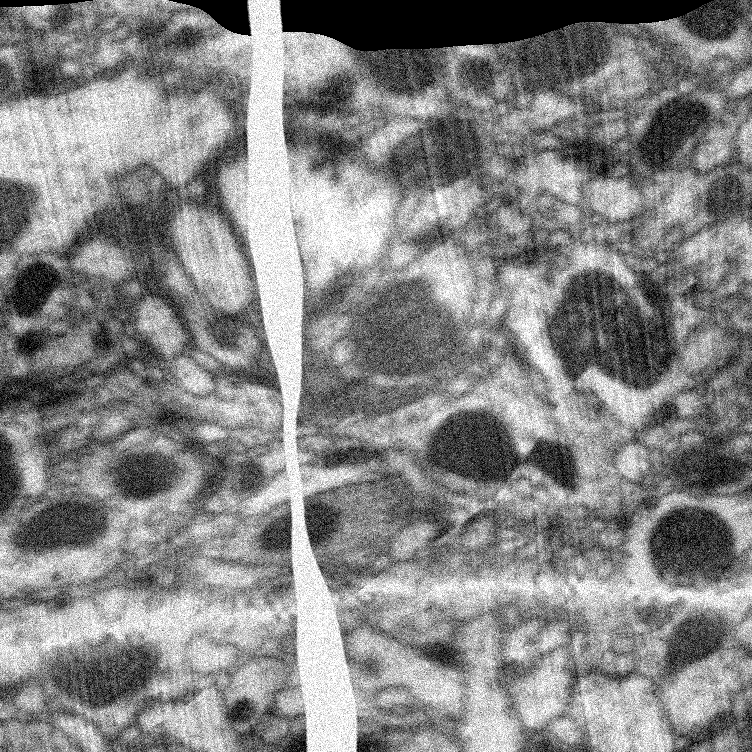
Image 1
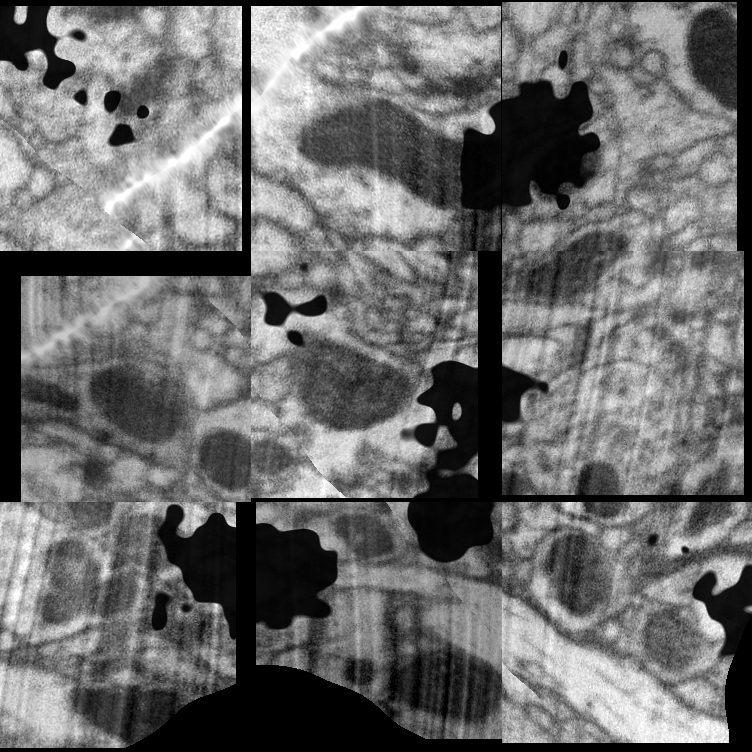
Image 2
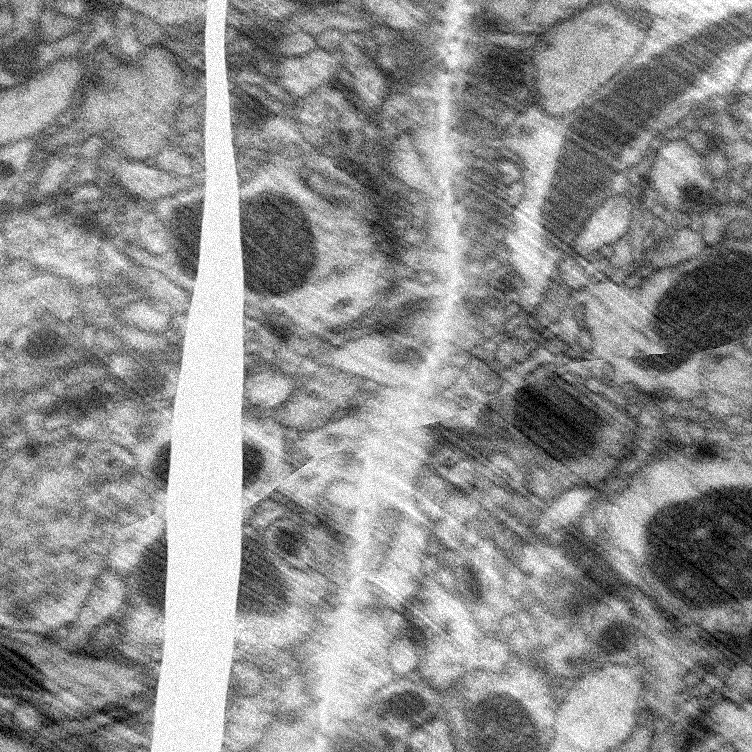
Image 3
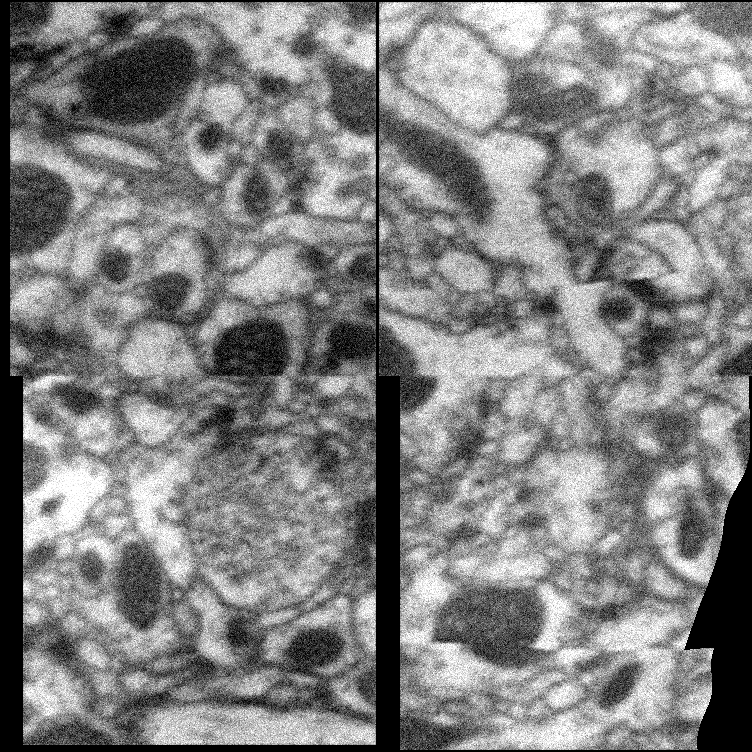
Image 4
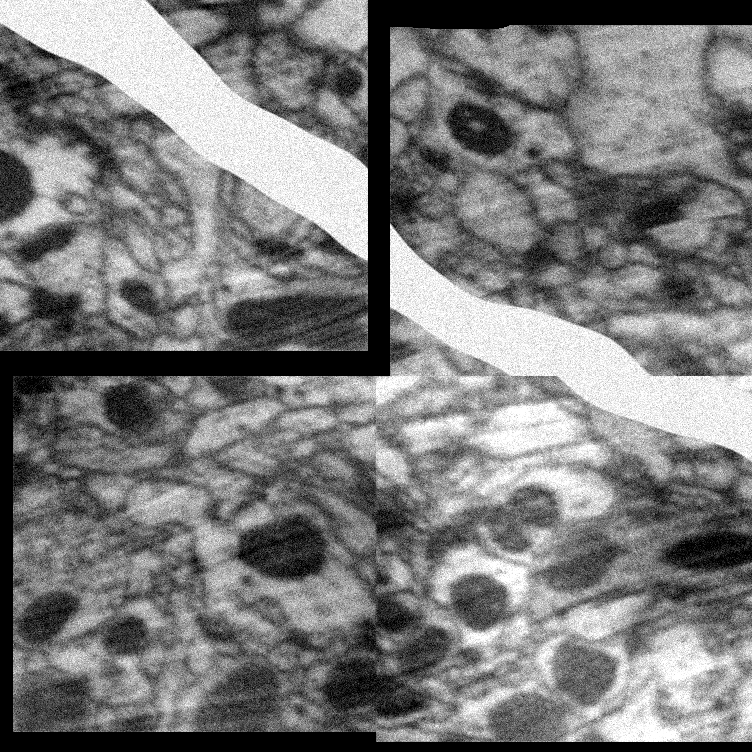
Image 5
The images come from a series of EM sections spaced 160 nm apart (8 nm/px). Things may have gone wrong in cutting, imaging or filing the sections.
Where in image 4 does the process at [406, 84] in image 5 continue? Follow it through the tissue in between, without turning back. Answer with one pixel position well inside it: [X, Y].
[682, 41]

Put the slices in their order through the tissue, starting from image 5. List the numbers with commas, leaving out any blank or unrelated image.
5, 2, 4, 3, 1

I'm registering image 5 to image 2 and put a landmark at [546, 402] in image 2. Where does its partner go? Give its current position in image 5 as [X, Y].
[123, 544]

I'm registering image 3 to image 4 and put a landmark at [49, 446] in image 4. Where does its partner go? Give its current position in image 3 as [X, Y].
[357, 427]

